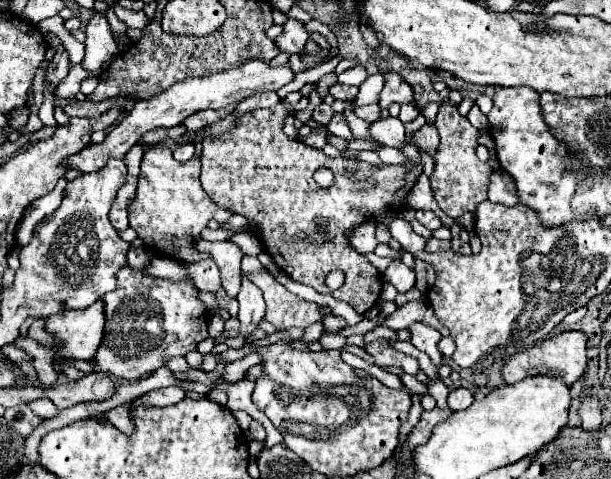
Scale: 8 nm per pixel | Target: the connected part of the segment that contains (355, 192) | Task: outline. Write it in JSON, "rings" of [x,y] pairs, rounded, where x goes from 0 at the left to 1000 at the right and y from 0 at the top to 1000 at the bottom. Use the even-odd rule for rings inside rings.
{"rings":[[[462,215],[419,228],[390,244],[383,273],[337,286],[331,294],[331,395],[354,428],[399,449],[416,470],[416,491],[429,503],[432,524],[475,582],[507,595],[520,612],[540,612],[596,658],[622,620],[625,570],[573,516],[563,482],[625,449],[645,403],[661,390],[661,365],[674,344],[609,353],[596,336],[543,332],[530,315],[465,282],[462,257],[468,240],[471,228]],[[524,349],[547,361],[547,386],[537,395],[527,395],[511,374]],[[602,370],[612,370],[619,386],[606,386]],[[543,562],[566,570],[566,591],[553,608],[540,608],[530,591],[534,570]]]}

